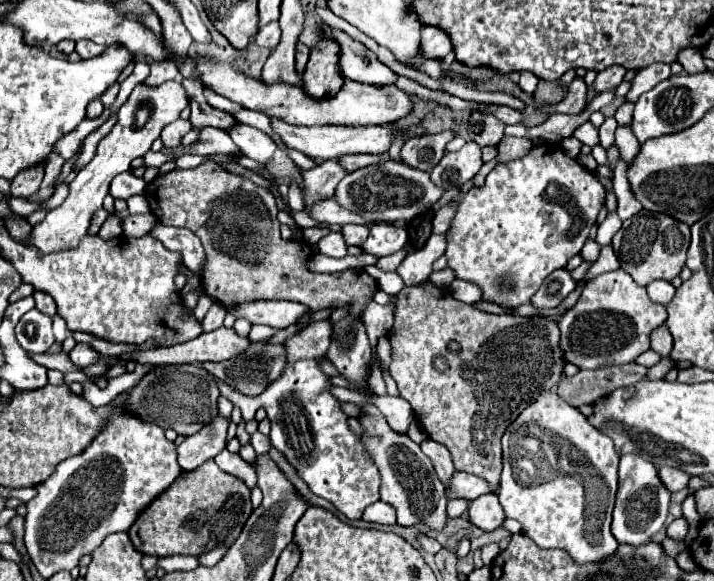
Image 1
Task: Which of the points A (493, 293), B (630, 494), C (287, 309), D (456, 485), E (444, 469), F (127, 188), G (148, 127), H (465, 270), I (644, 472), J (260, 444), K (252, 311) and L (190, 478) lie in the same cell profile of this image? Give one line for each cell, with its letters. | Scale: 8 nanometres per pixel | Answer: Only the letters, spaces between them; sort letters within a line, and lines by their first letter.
A H
B I
C K
D
E
F
G
J
L

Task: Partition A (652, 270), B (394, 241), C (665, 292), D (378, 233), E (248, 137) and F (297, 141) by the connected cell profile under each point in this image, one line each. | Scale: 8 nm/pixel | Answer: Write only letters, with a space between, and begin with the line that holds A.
A
B D
C
E
F

